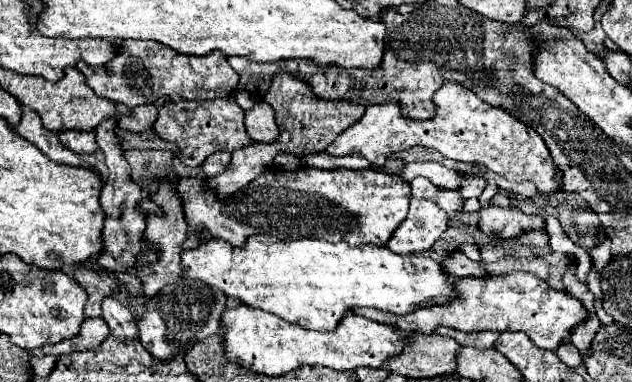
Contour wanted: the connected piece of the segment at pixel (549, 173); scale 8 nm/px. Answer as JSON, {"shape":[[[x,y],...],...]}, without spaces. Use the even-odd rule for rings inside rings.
{"shape":[[[445,83],[433,95],[433,103],[437,105],[437,113],[429,121],[409,121],[409,117],[401,117],[401,105],[397,103],[369,105],[363,119],[345,129],[345,133],[329,145],[327,153],[333,153],[335,157],[357,153],[375,167],[381,167],[391,153],[419,145],[437,149],[449,159],[483,163],[507,181],[533,181],[543,193],[557,191],[557,185],[553,183],[555,163],[545,141],[535,129],[517,121],[501,107],[485,105],[485,101],[473,95],[473,91],[457,83]]]}

